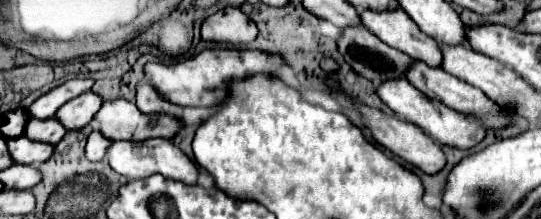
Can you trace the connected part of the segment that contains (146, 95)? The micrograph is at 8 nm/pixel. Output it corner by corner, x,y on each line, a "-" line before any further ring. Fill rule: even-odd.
138,85
136,87
136,107
142,113
154,113
154,115
170,115
176,119
182,119
182,107
176,107
168,101
160,101
160,97
156,97
154,89
150,85

